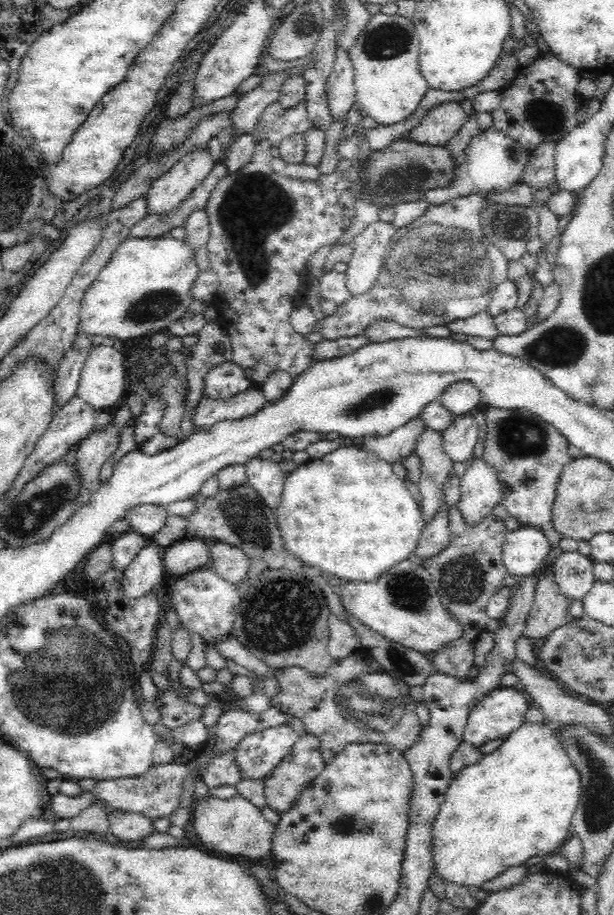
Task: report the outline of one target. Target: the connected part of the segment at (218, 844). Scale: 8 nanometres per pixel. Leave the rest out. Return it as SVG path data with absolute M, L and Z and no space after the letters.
M210 794L198 799L197 806L192 812L195 833L209 850L242 854L252 858L270 858L272 840L278 831L278 823L266 820L262 809L242 795L234 795L230 799L220 799Z

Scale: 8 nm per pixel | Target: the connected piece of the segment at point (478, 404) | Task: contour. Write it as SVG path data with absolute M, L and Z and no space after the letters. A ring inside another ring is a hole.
M467 381L452 384L444 394L437 396L437 401L457 415L467 415L483 407L480 390Z

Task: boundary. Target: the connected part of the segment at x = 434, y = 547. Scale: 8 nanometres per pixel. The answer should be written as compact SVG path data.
M444 510L424 527L414 555L422 563L424 560L434 559L440 552L446 550L450 541L449 522Z

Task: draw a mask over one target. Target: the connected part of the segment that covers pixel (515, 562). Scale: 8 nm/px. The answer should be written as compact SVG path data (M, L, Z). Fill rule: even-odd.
M521 526L506 535L501 546L501 561L514 578L530 574L544 558L547 537L538 528Z

